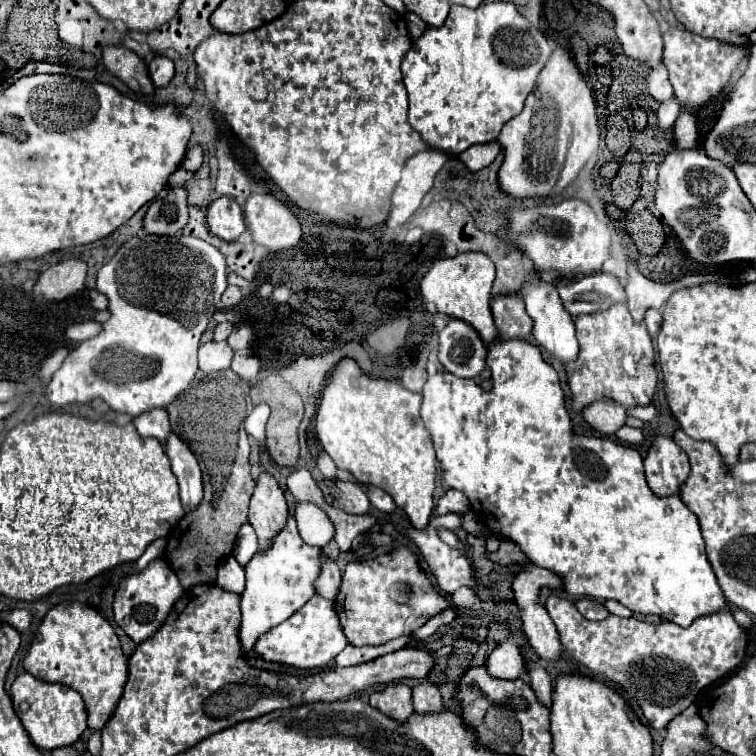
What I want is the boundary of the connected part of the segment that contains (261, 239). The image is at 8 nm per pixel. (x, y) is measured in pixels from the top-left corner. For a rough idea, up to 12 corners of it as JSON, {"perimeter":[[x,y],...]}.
{"perimeter":[[268,193],[248,197],[254,243],[270,251],[302,237],[292,211]]}

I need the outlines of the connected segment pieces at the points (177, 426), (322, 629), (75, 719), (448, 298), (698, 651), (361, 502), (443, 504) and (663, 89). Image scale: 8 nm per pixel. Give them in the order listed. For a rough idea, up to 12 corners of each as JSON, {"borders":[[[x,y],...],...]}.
{"borders":[[[204,375],[166,407],[204,499],[170,533],[185,591],[214,581],[256,483],[248,381]],[[314,595],[258,637],[254,653],[326,667],[348,645],[334,603]],[[16,677],[12,703],[36,747],[74,745],[88,729],[78,691]],[[482,253],[440,259],[420,293],[466,321],[484,343],[500,337]],[[572,601],[546,611],[566,651],[664,729],[736,669],[732,613],[688,629]],[[338,479],[316,483],[328,505],[364,515],[370,501],[364,491]],[[450,489],[432,516],[464,514],[471,510],[466,496]],[[663,63],[646,77],[650,95],[666,101],[674,95]]]}

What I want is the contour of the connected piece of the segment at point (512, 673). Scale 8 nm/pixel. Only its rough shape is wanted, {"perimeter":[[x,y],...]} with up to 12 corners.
{"perimeter":[[526,635],[510,637],[486,661],[498,679],[518,679],[526,669],[520,651]]}

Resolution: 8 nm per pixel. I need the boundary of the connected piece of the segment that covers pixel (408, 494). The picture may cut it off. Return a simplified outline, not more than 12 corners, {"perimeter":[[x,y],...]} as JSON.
{"perimeter":[[350,357],[320,395],[338,469],[426,527],[436,455],[422,397]]}

